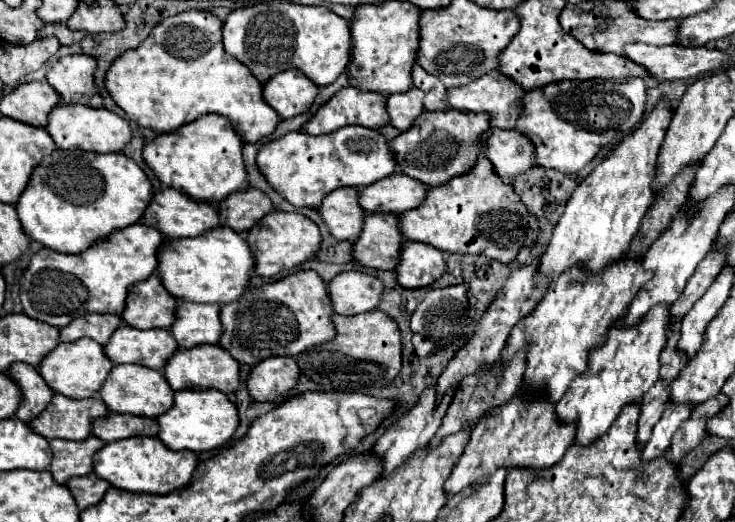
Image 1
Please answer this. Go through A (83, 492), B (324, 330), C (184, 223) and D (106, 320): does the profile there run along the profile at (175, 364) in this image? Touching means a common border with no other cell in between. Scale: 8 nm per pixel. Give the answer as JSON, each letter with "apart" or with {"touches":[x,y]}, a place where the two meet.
{"A":"apart","B":{"touches":[230,354]},"C":"apart","D":"apart"}

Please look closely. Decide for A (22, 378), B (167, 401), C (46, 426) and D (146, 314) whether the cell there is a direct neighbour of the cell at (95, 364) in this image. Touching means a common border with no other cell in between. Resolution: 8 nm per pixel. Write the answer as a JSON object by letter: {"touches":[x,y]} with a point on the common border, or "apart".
{"A":{"touches":[45,381]},"B":{"touches":[104,381]},"C":{"touches":[75,398]},"D":"apart"}

